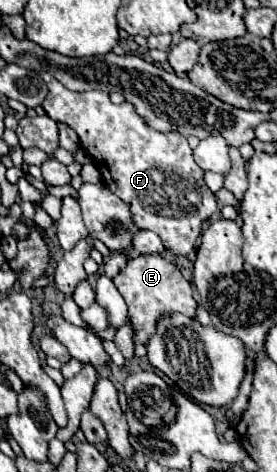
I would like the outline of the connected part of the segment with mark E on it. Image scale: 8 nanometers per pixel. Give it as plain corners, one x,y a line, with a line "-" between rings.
143,254
137,258
131,258
127,268
121,270
115,278
113,284
117,286
119,294
123,296
127,308
129,308
129,322
135,328
135,344
149,344
149,336
153,336
153,332
157,330
157,320
161,320
161,316
173,316
173,314
183,314
189,318
195,318
195,310
197,310
197,300
193,296
193,284
189,280
185,280
185,276
181,274
181,270
165,260
161,254

